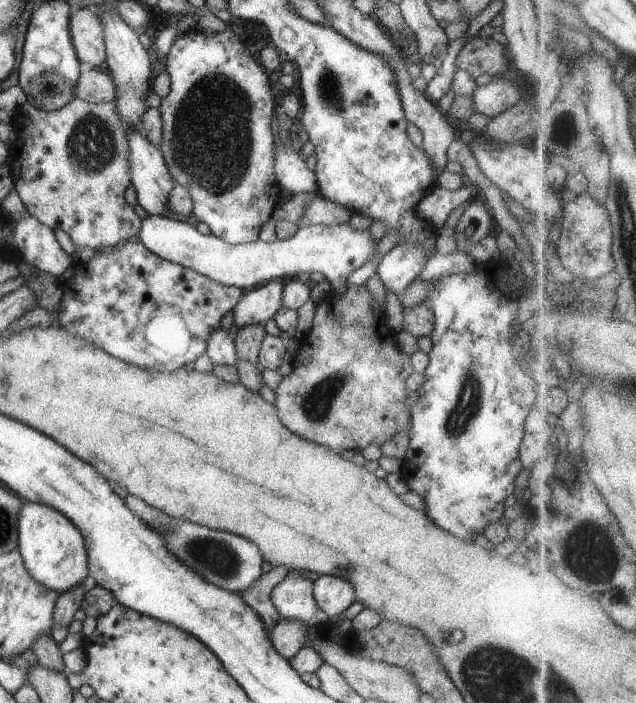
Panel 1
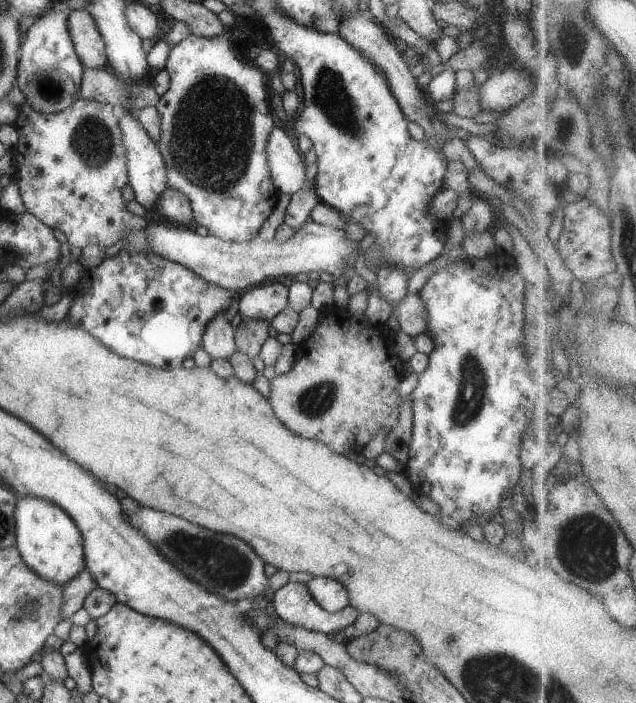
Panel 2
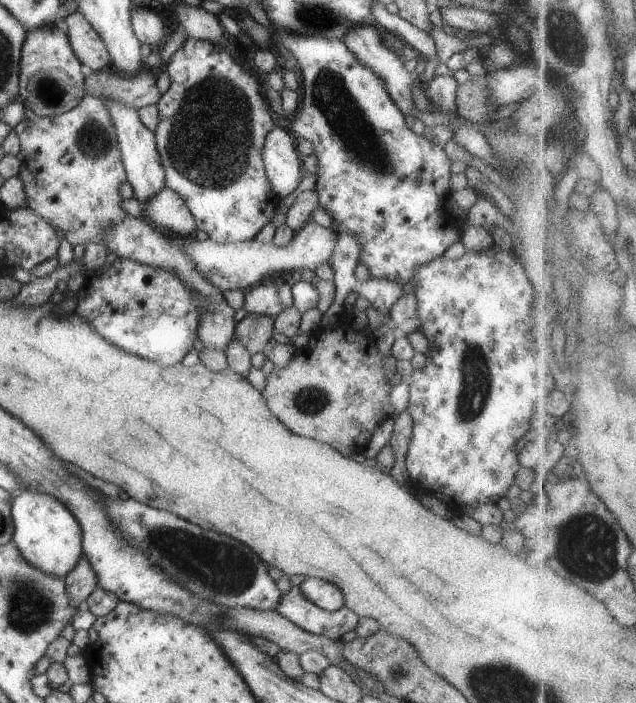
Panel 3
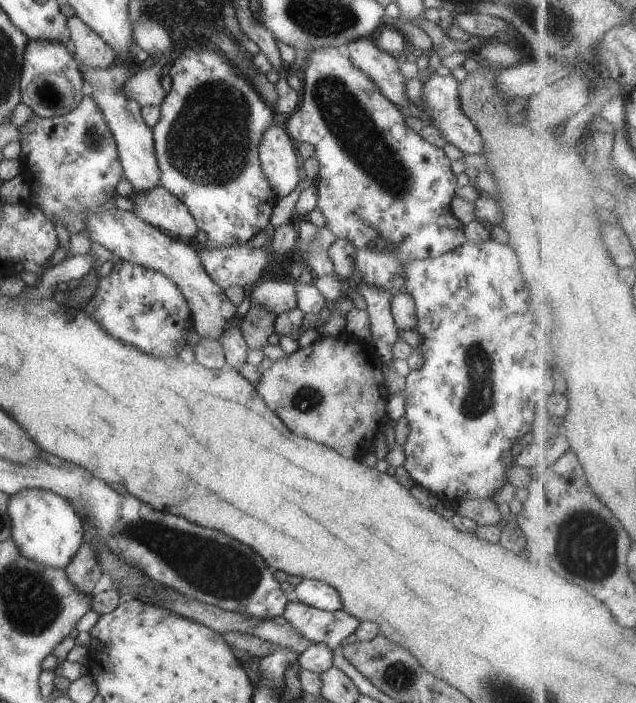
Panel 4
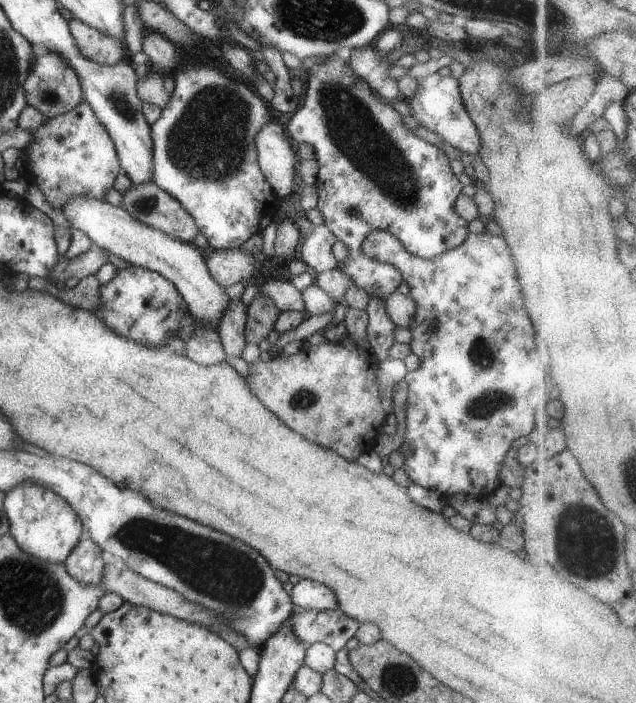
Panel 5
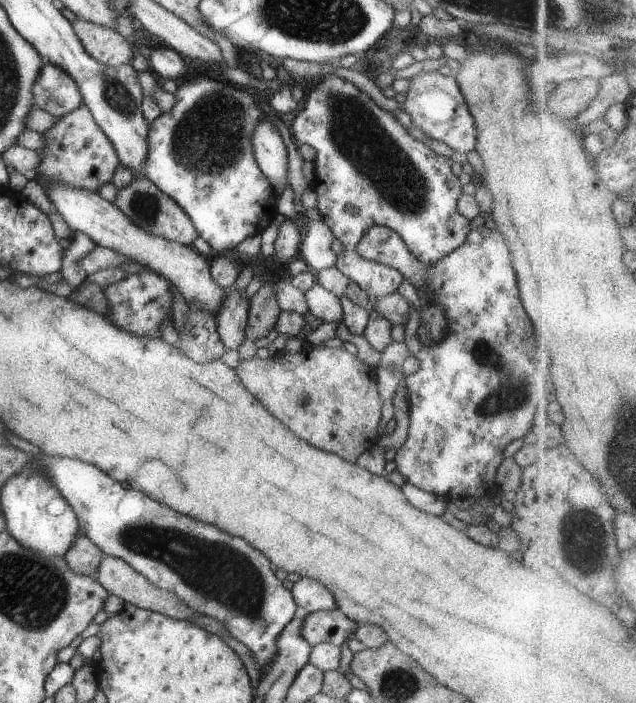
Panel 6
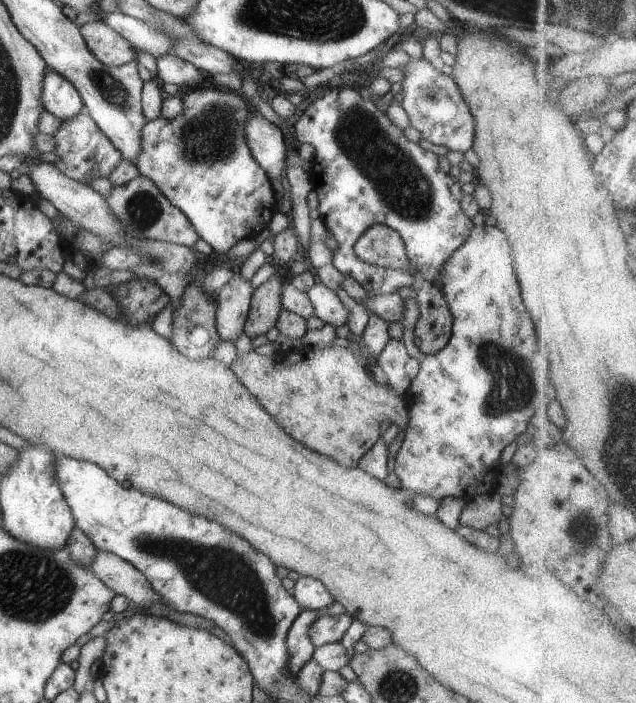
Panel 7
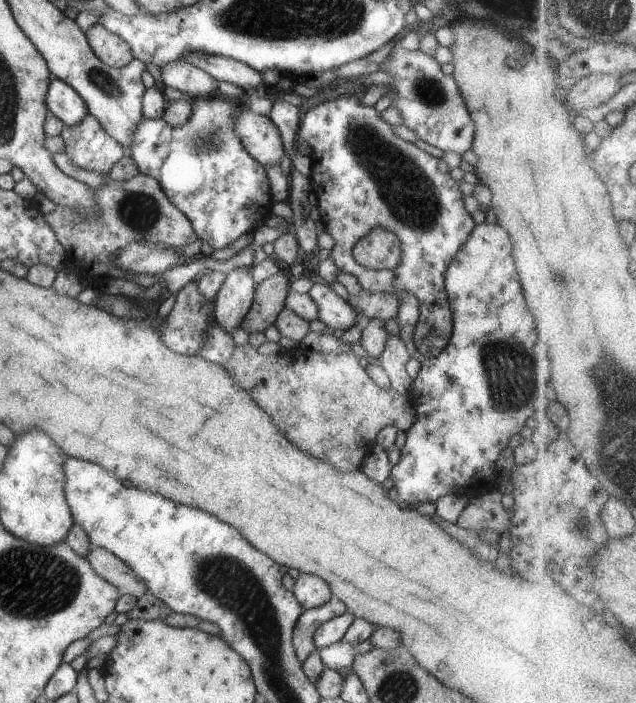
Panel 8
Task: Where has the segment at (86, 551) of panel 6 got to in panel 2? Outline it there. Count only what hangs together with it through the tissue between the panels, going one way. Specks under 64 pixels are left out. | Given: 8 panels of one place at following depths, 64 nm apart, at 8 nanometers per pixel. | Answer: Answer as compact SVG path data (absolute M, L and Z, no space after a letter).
M88 569L80 570L80 574L66 582L62 587L62 606L60 606L60 618L62 620L71 620L75 612L83 607L84 600L94 588L97 587L96 581L90 576Z

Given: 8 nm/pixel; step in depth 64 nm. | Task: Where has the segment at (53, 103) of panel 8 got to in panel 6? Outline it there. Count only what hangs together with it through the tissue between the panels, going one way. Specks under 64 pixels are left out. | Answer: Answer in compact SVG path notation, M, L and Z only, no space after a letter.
M50 60L43 61L43 70L38 70L38 80L32 86L34 106L58 119L83 103L82 94L66 70Z

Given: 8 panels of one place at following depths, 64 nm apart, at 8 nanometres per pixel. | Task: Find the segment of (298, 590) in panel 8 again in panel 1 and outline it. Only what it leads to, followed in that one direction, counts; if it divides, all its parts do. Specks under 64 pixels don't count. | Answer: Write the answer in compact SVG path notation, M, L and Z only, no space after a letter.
M334 576L316 578L313 597L318 608L330 618L340 616L356 600L350 582Z

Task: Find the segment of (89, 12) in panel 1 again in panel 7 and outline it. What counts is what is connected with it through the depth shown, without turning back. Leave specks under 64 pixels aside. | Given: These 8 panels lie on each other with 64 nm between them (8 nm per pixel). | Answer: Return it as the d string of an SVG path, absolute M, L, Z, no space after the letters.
M100 20L85 23L80 27L80 34L82 34L82 38L84 38L84 42L86 42L86 46L88 46L88 50L92 52L92 54L105 64L110 67L119 67L123 64L132 62L137 58L137 51L134 50L133 46L128 42L125 38L122 38L120 34L118 34L115 30L112 30L110 26L108 26L105 22Z

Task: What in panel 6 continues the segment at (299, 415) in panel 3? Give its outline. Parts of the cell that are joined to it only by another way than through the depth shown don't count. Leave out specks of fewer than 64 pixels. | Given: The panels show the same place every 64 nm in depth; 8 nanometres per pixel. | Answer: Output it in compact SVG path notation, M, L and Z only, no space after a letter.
M306 344L295 354L283 351L266 359L258 356L246 358L240 361L240 366L235 371L246 390L249 390L253 398L258 399L274 418L278 418L298 438L310 442L316 448L332 452L342 460L355 464L361 454L368 452L378 442L382 398L378 393L375 369L360 361L344 346L332 348Z

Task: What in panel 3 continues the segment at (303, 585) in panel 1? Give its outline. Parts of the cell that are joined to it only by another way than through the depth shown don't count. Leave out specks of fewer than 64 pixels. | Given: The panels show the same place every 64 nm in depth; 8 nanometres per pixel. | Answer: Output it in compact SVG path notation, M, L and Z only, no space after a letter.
M298 585L292 586L290 591L282 594L276 612L298 628L308 630L316 636L327 636L336 642L341 641L346 632L354 630L360 621L360 616L346 606L334 612L318 608L300 592Z

